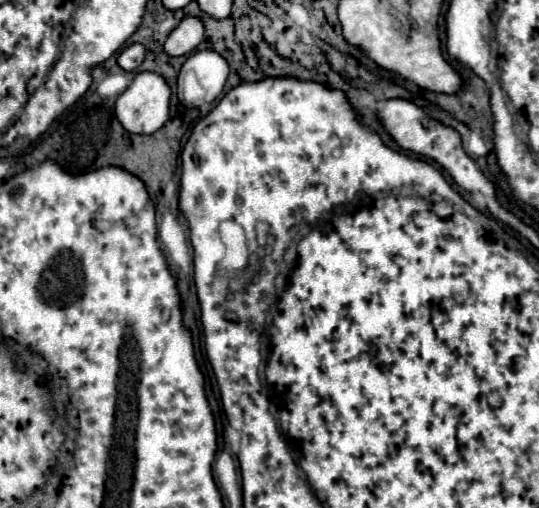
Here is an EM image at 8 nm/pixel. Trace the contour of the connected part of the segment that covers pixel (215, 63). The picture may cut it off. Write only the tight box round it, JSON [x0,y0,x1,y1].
[178,50,228,102]

